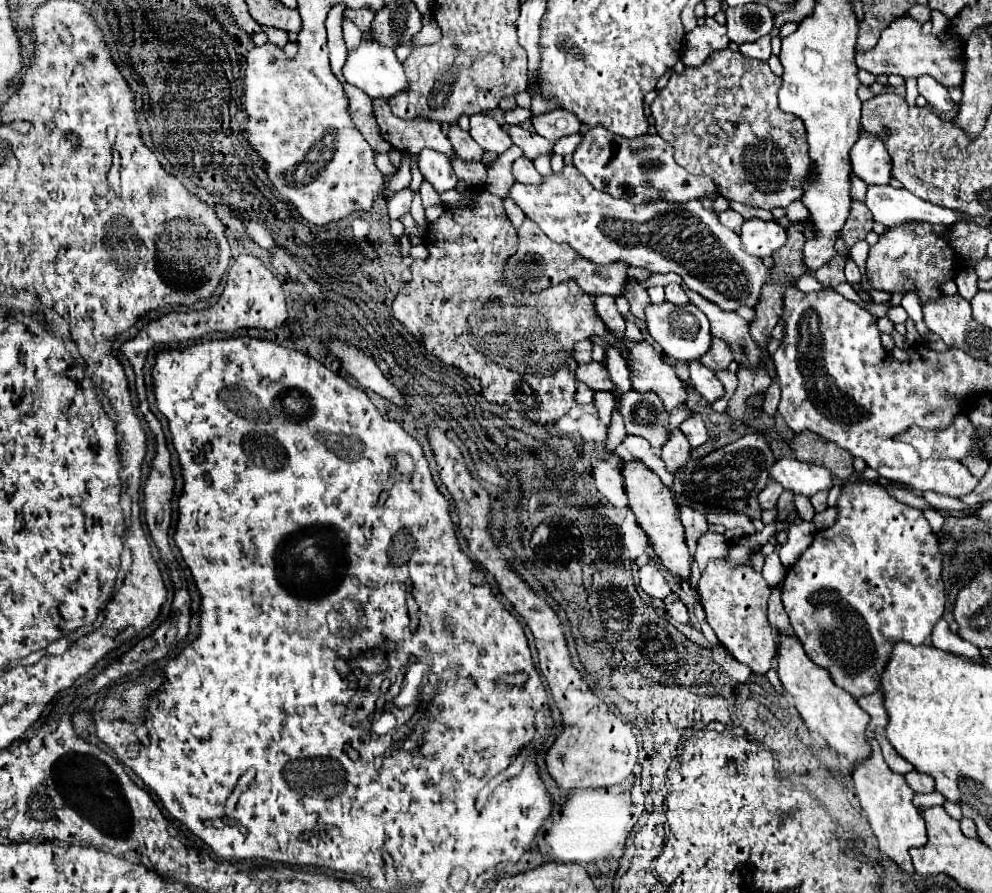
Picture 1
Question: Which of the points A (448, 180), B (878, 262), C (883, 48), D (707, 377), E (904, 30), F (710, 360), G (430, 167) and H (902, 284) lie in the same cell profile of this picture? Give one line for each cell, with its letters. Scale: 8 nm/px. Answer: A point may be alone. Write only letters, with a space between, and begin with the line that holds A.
A G
B H
C E
D
F

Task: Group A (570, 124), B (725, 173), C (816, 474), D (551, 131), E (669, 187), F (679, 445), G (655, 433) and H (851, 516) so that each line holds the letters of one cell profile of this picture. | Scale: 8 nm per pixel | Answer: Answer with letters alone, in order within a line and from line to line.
A D
B
C
E
F
G
H

